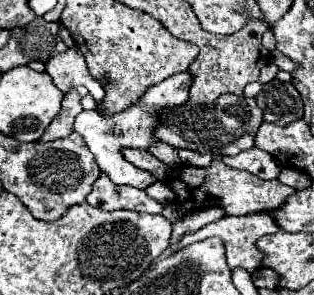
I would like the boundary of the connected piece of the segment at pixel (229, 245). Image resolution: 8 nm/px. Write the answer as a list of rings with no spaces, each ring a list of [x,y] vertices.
[[[261,212],[261,214],[249,214],[249,216],[223,216],[195,232],[189,232],[185,234],[179,242],[171,244],[171,252],[179,252],[183,250],[185,246],[193,244],[193,242],[199,242],[199,240],[205,240],[205,238],[221,238],[223,244],[225,244],[225,250],[227,250],[227,266],[231,270],[235,268],[245,268],[249,274],[253,274],[255,270],[261,268],[261,250],[257,250],[257,238],[263,238],[265,234],[277,234],[279,232],[279,226],[277,226],[277,220],[273,218],[273,212]]]

